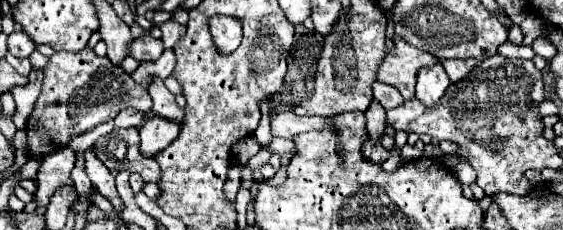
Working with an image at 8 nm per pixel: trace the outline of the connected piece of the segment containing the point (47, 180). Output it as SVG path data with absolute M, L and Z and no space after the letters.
M63 148L43 158L37 172L37 192L35 192L37 206L47 206L49 198L55 194L57 188L61 188L61 184L73 186L73 180L71 180L73 154L75 152L71 148Z

